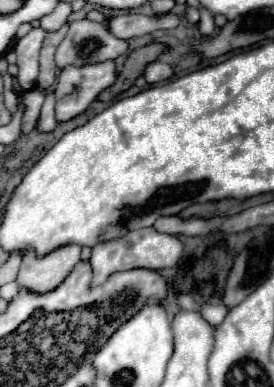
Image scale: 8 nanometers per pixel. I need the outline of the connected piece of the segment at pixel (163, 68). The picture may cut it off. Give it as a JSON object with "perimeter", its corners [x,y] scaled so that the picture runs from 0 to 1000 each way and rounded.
{"perimeter":[[[562,158],[562,163],[533,168],[533,178],[526,178],[526,204],[540,214],[577,214],[577,209],[599,209],[613,199],[628,199],[628,173],[613,163]]]}

